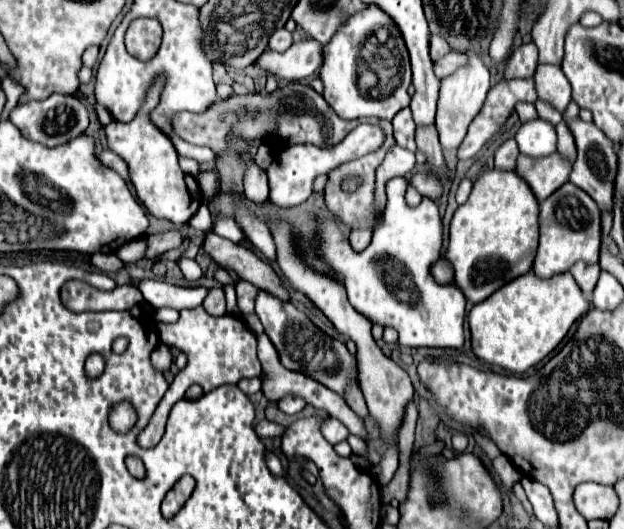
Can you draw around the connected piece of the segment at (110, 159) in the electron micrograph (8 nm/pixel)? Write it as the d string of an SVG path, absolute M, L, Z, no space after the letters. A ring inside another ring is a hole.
M104 149L104 151L98 155L98 159L100 159L106 167L110 167L110 169L118 171L118 175L120 175L128 185L132 185L132 181L130 181L130 173L128 173L128 165L126 165L126 163L124 163L124 159L120 159L114 151Z

